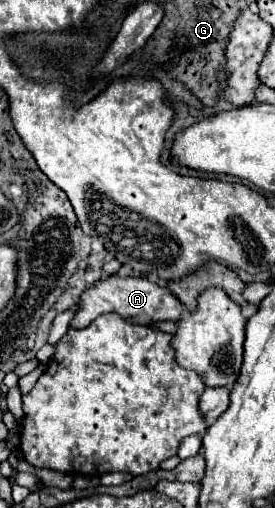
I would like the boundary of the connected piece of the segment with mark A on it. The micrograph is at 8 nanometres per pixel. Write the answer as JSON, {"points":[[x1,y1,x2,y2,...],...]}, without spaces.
{"points":[[110,276,106,280,96,282,92,288,88,288,80,302,78,302,78,314,70,322,72,328,84,328,88,326,96,316,116,312,124,320,132,324,150,324,150,322,162,322,162,320,178,320,182,314,182,304,176,300,176,296,166,288,158,286,156,282,150,282,148,278,142,276,130,276,130,278,120,278,120,276]]}

